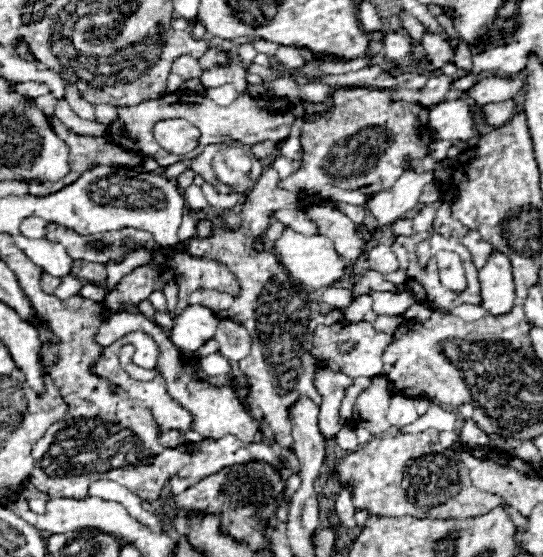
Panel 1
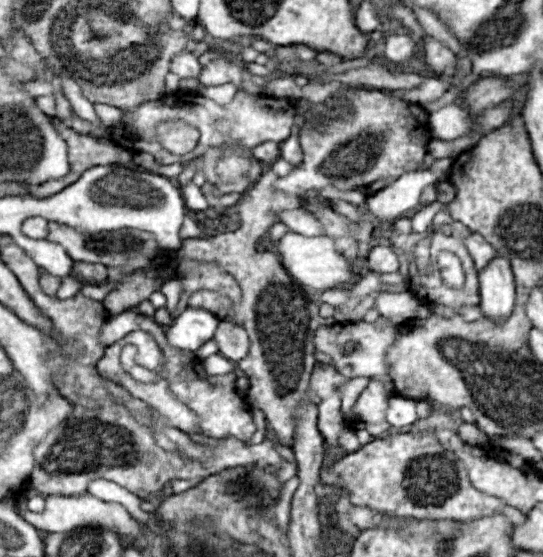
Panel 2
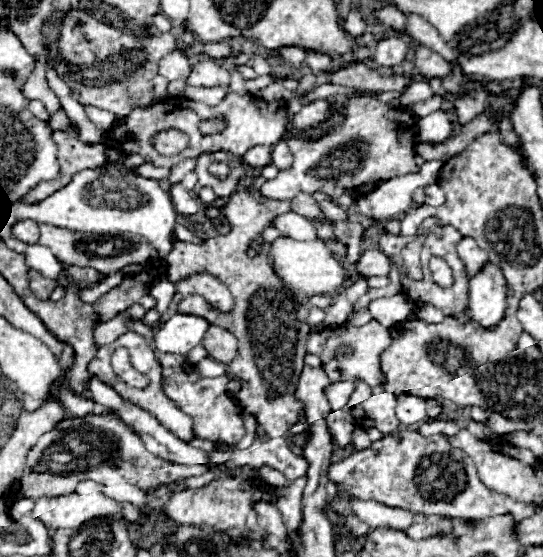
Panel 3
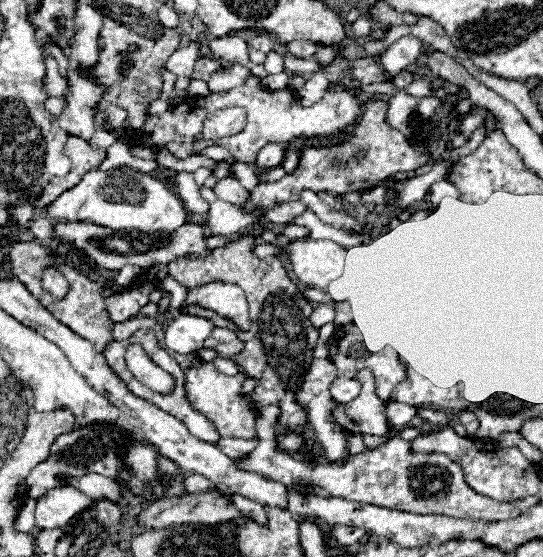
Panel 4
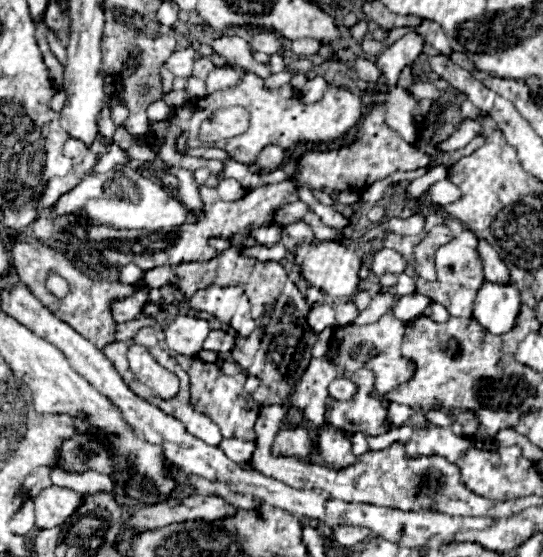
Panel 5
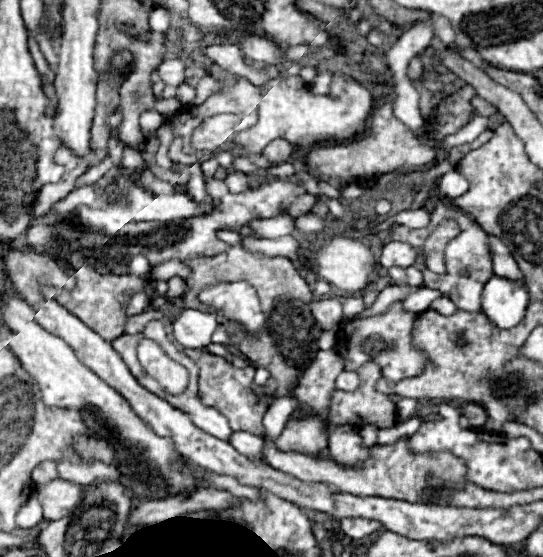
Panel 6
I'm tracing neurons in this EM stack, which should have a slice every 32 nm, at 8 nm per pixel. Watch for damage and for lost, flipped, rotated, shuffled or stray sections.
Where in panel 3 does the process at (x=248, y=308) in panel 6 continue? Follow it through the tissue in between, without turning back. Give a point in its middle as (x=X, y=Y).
(x=204, y=284)

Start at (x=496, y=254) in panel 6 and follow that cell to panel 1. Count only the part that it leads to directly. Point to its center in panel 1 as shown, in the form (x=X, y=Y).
(x=479, y=249)

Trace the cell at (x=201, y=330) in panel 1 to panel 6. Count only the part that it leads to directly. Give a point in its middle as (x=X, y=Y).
(x=194, y=329)

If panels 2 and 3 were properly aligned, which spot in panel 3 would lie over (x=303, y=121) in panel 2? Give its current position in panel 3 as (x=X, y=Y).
(x=293, y=124)

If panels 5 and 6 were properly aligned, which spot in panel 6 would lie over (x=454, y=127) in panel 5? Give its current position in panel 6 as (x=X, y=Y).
(x=462, y=120)

